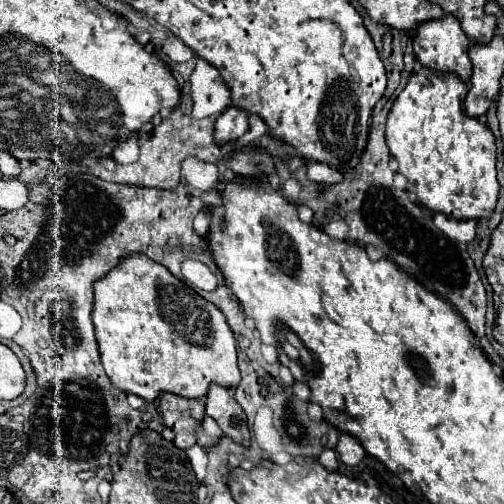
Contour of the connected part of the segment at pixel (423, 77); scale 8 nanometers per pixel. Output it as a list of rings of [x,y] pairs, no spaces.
[[[422,68],[408,78],[406,88],[398,94],[386,120],[386,142],[392,156],[398,160],[398,172],[408,178],[408,192],[412,192],[422,206],[432,212],[444,212],[448,218],[488,218],[496,208],[498,180],[496,180],[496,144],[494,134],[478,118],[468,116],[464,108],[468,86],[454,72],[436,72]]]

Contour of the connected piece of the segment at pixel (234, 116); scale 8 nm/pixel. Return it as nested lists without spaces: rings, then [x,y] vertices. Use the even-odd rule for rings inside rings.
[[[228,106],[216,120],[216,142],[234,142],[248,130],[248,112],[238,106]]]

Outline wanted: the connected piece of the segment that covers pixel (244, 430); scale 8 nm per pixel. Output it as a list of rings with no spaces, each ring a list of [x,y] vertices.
[[[210,384],[210,390],[206,394],[206,414],[218,422],[218,426],[228,438],[242,446],[250,446],[246,414],[228,388]]]

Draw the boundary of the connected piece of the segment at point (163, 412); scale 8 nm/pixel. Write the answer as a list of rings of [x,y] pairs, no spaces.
[[[162,392],[158,396],[158,414],[162,416],[164,424],[176,434],[174,444],[178,448],[190,448],[196,444],[196,426],[204,418],[202,402]]]

